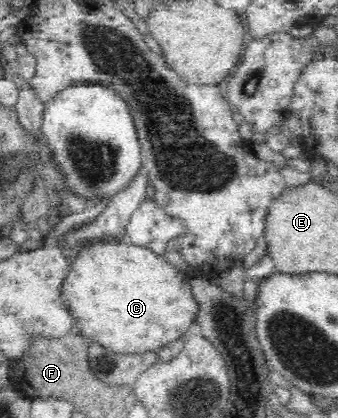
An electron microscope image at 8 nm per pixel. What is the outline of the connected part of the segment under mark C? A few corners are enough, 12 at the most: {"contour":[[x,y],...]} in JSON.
{"contour":[[84,245],[60,286],[86,338],[159,350],[199,303],[165,256]]}

